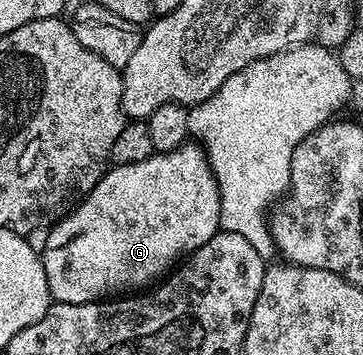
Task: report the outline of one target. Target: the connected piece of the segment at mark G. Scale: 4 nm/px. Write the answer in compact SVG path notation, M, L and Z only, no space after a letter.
M186 141L185 145L180 146L178 150L155 152L147 160L143 160L139 164L113 166L106 169L105 174L99 180L99 184L95 184L93 191L82 202L78 202L68 214L64 215L49 230L47 244L41 254L41 263L47 272L49 297L53 302L62 302L63 304L87 304L88 302L109 300L114 296L129 296L134 292L144 291L146 288L152 287L158 280L164 279L186 256L196 252L203 244L207 244L207 240L215 237L220 229L219 188L215 184L215 176L209 167L205 149L196 141Z

